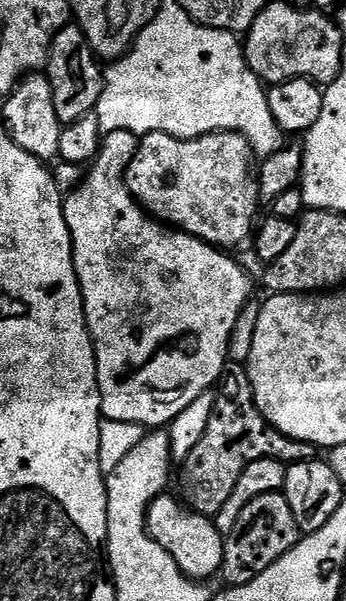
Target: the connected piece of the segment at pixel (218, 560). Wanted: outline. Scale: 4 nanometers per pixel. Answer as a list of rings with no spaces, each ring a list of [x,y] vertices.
[[[165,493],[150,505],[146,525],[148,535],[174,557],[174,561],[189,579],[208,581],[211,575],[219,576],[224,565],[224,540],[215,522],[209,516],[199,515],[185,505],[175,494]]]

